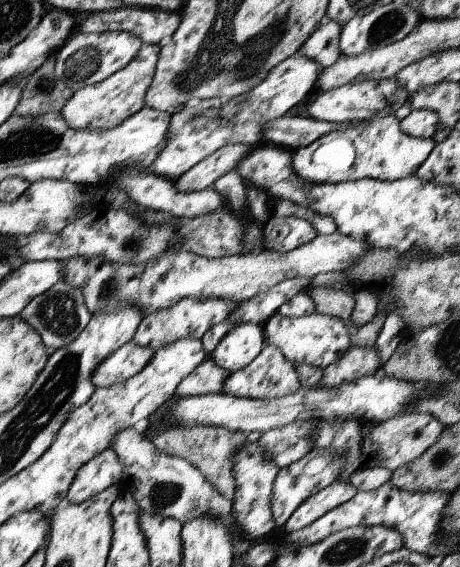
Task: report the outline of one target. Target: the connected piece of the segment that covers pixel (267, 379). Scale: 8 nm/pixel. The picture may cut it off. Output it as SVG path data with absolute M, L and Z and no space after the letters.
M265 345L248 366L228 374L225 378L224 392L241 399L270 400L294 394L300 387L302 386L292 362L281 353L280 349Z

